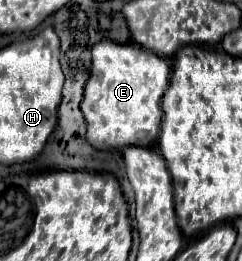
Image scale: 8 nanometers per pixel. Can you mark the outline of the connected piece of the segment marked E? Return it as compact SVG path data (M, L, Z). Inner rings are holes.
M103 40L93 46L91 76L85 86L81 112L87 120L87 140L97 150L121 150L125 146L151 146L159 136L159 122L163 118L161 98L169 86L169 64L165 58L159 58L153 52L137 48L137 44L113 44Z

